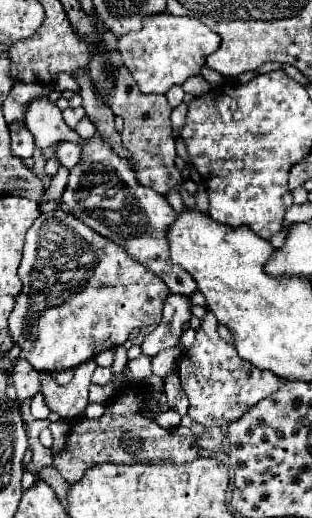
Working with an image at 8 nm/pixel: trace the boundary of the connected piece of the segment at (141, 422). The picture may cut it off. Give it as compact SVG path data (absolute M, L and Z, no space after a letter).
M127 387L119 395L114 396L112 401L108 401L106 413L100 419L80 419L76 423L72 423L70 427L70 435L68 435L68 443L64 447L62 453L54 455L54 467L60 471L60 475L74 485L76 481L80 481L80 477L84 477L84 473L98 465L98 463L114 463L114 465L136 465L136 463L190 463L198 457L200 447L196 445L196 437L190 429L180 427L180 429L164 429L160 427L154 419L146 419L142 415L142 405L145 405L145 389L139 387Z

